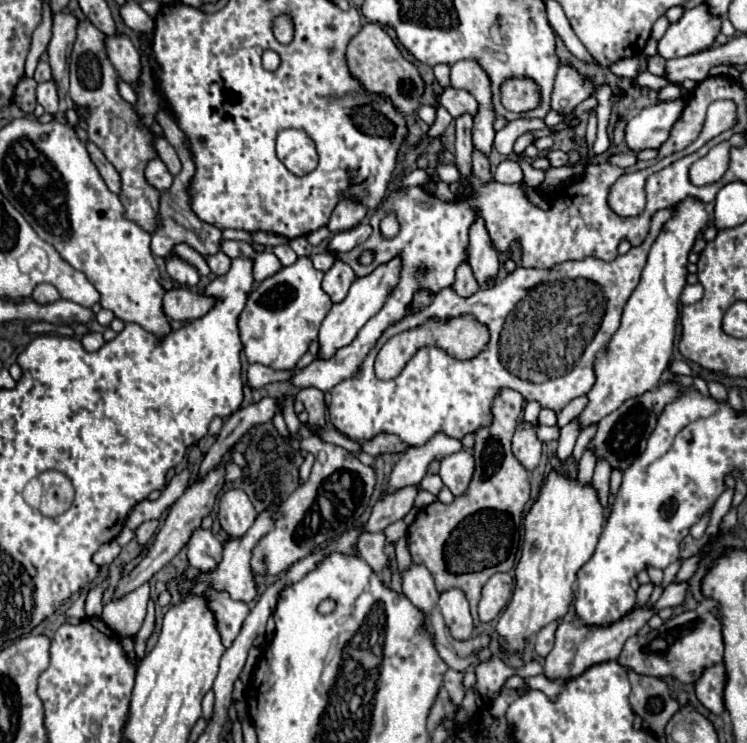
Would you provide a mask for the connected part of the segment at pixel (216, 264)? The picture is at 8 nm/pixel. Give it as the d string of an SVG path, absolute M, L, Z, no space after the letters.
M218 252L218 254L214 254L214 256L206 256L206 262L208 262L212 274L222 276L222 274L226 274L226 272L230 270L230 262L232 262L232 260L230 260L228 256L224 256L222 252Z

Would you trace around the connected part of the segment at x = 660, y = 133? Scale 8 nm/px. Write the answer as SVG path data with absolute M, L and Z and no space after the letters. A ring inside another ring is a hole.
M676 98L670 102L658 102L644 108L638 116L628 120L626 144L630 150L638 152L644 148L658 150L668 138L672 126L678 122L684 110L684 100Z

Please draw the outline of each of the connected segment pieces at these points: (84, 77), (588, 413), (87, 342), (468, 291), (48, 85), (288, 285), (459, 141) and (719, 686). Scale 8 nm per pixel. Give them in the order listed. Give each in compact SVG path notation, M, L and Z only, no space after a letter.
M82 20L78 24L78 38L70 58L68 94L78 108L90 110L90 116L86 120L88 138L104 152L104 156L114 164L122 178L120 200L126 208L124 216L140 224L146 232L152 232L152 228L156 228L156 204L160 192L146 182L144 168L152 158L156 158L156 152L152 152L152 140L148 140L148 132L140 128L140 122L136 120L136 112L132 112L132 106L120 98L116 82L116 70L106 56L104 34L88 20Z
M696 198L684 200L676 208L676 216L664 224L660 236L656 238L648 254L646 268L642 272L640 284L636 292L624 306L622 324L618 332L612 336L608 346L598 352L594 360L596 382L588 392L588 404L576 418L580 430L598 424L604 416L620 408L628 398L642 396L658 386L662 372L670 364L674 336L676 336L676 318L678 318L678 300L680 292L686 286L686 264L688 252L694 246L698 232L706 226L708 214L704 204Z
M88 332L86 336L82 336L82 344L88 352L94 352L94 350L104 346L104 338L102 338L100 332Z
M464 264L464 268L458 268L456 272L456 284L454 284L454 292L462 298L468 298L472 294L476 294L480 288L476 284L476 278L472 276L472 270L468 268L468 264Z
M54 80L42 82L36 88L36 100L44 106L46 112L56 114L58 112L58 104L60 104L60 96L58 96L58 86Z
M298 258L296 264L282 268L250 292L246 308L238 318L240 338L250 364L258 362L274 370L290 370L306 354L310 342L318 338L324 316L332 308L332 302L320 288L322 276L310 258Z
M466 112L454 120L456 124L456 166L462 174L462 180L472 174L472 164L470 164L470 154L472 154L472 116Z
M714 664L710 668L704 668L702 676L694 682L696 698L714 714L724 712L724 702L722 702L724 682L726 682L724 664Z

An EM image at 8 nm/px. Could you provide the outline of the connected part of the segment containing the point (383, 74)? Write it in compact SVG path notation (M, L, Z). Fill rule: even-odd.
M366 24L348 44L346 48L346 62L350 74L362 84L366 92L386 96L398 108L400 114L412 114L420 106L420 98L424 92L424 82L414 64L402 58L392 38L378 26Z

